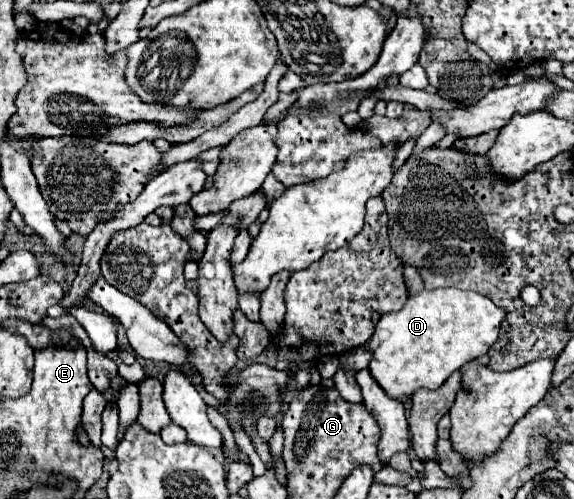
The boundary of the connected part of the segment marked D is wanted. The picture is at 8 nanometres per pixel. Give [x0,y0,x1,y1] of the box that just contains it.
[365,288,505,400]

